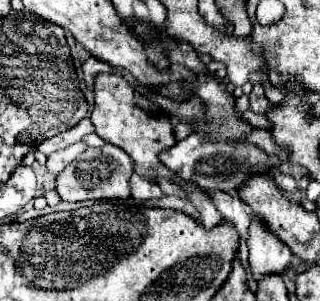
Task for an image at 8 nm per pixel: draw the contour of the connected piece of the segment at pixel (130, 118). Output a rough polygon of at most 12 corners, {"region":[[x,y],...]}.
{"region":[[119,73],[95,77],[91,123],[135,171],[179,183],[159,163],[175,143],[169,119],[129,99]]}

